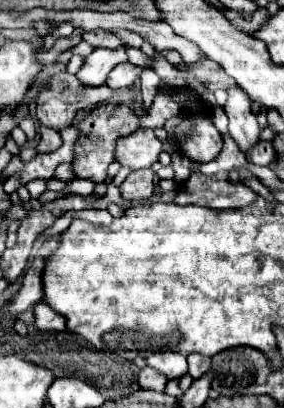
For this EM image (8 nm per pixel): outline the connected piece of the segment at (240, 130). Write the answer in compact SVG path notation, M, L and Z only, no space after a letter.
M233 87L229 91L229 99L225 105L225 113L229 117L229 135L243 153L249 153L249 149L259 143L261 133L251 105L251 99L245 95L241 87Z

